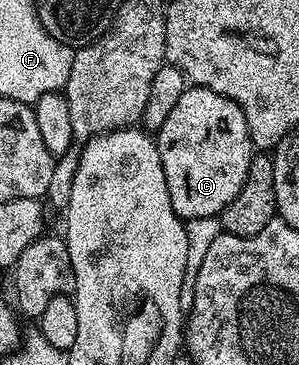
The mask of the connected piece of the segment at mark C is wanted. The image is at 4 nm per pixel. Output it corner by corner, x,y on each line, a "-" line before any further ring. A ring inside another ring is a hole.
184,87
177,106
160,126
157,143
161,154
161,166
165,170
165,182
169,186
169,198
173,210
183,221
206,216
219,216
223,209
237,198
245,178
249,174
253,145
251,131
247,129
245,114
229,98
208,88

